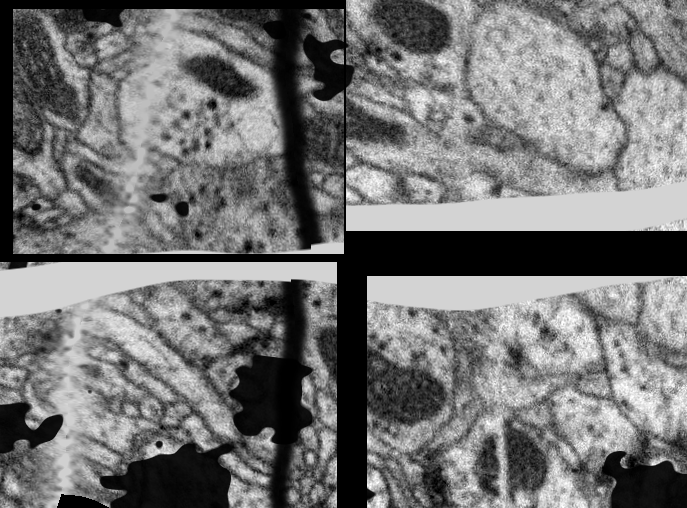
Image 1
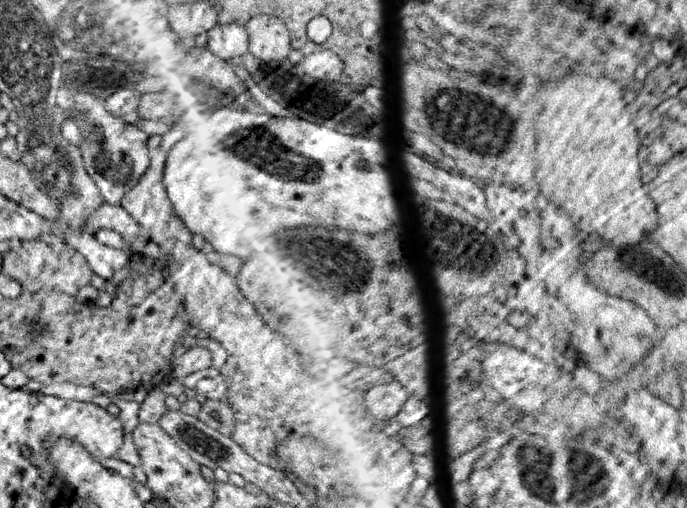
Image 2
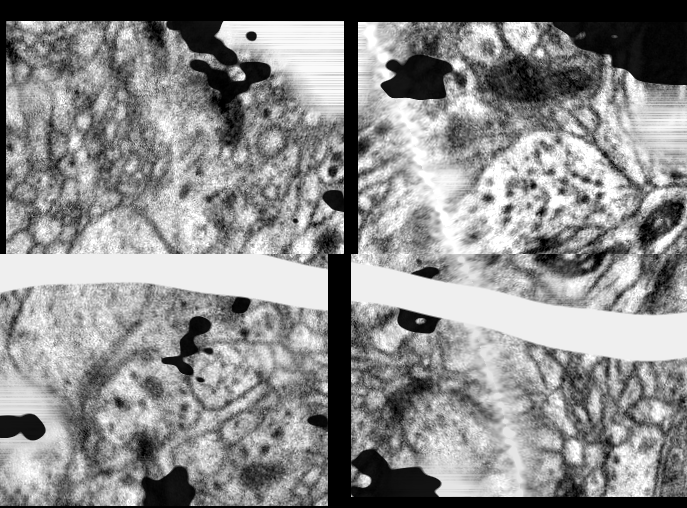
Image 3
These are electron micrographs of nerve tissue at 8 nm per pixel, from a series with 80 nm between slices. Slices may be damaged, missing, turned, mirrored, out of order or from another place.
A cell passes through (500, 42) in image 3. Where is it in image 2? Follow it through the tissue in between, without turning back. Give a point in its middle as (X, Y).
(269, 39)

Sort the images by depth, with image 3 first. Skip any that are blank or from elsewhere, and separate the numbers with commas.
3, 1, 2

